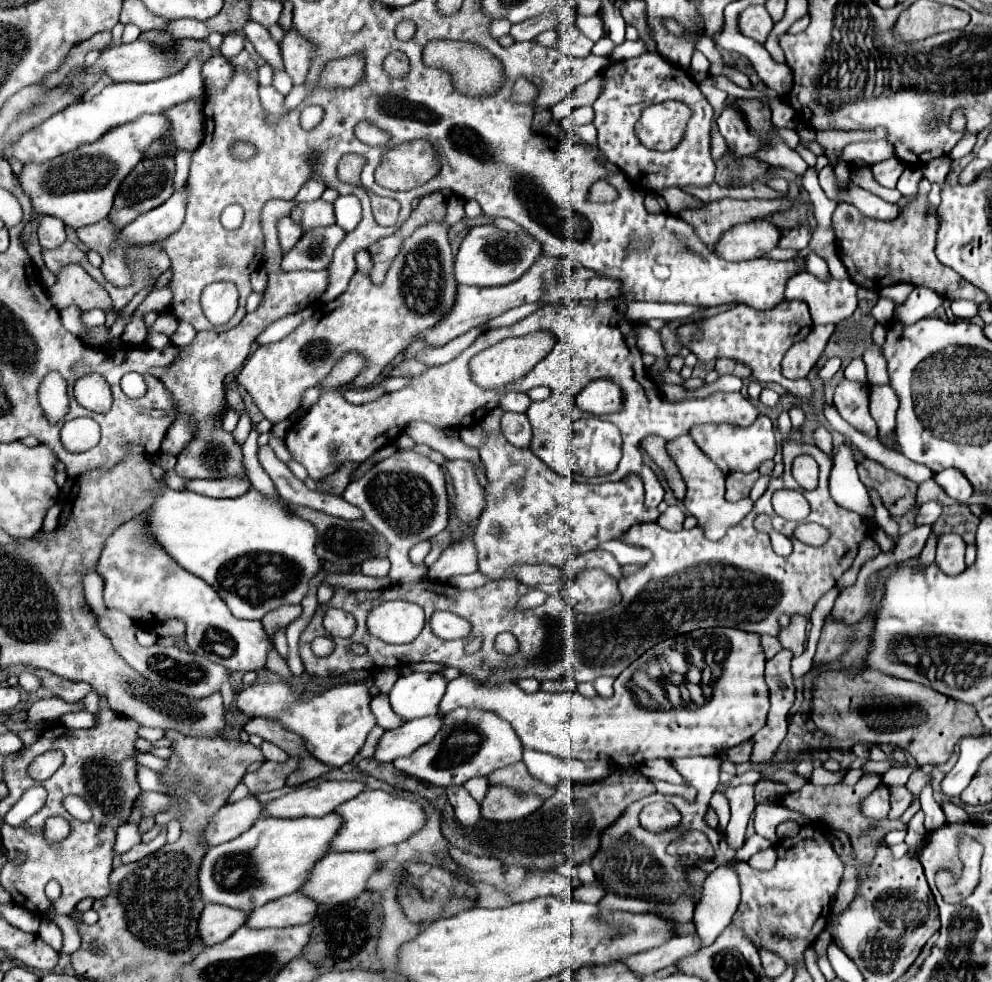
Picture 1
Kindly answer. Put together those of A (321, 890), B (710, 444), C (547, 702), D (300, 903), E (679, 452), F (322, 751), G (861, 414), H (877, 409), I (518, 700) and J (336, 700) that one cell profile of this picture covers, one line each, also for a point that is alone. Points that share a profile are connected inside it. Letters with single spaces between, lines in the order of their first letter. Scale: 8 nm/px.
A
B
C I
D
E
F J
G
H

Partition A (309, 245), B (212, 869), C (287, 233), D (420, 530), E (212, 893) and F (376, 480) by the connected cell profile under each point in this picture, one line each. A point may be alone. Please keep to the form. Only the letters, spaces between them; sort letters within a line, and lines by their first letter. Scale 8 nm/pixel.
A
B E
C
D F

